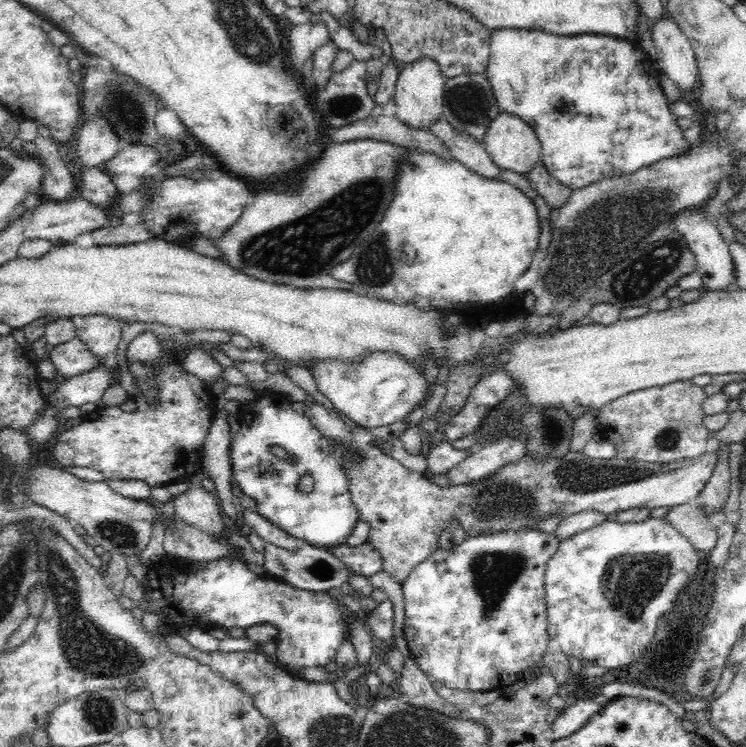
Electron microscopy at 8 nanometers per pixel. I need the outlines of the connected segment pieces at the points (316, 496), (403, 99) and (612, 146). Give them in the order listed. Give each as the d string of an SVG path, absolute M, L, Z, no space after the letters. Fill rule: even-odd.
M259 392L257 395L248 405L240 402L239 412L234 415L240 426L236 426L234 440L230 444L233 484L256 501L258 515L285 530L289 535L321 549L345 543L360 518L350 498L348 478L341 467L348 451L342 449L338 441L332 441L324 437L324 434L320 434L310 418L300 414L300 410L293 410L293 402L288 396L277 392ZM273 446L286 449L290 455L298 459L297 463L289 463L274 456ZM304 474L310 474L314 478L315 485L309 493L302 493L296 488L298 480Z
M420 58L416 62L406 62L399 71L395 84L393 101L396 104L395 115L408 126L430 130L430 126L440 120L444 108L444 87L446 78L437 62L431 58Z
M504 28L492 31L489 49L488 66L483 75L488 79L494 91L498 108L501 112L515 114L518 118L524 119L524 122L527 122L534 129L541 144L540 161L546 167L548 175L558 182L564 183L564 186L569 186L572 190L584 188L584 186L588 186L592 182L598 182L598 180L633 174L644 166L650 166L654 162L662 161L665 158L684 154L688 149L691 149L692 144L684 139L684 130L681 130L677 125L678 117L672 115L668 109L670 102L666 99L662 87L660 87L659 68L638 42L629 42L602 34L557 36L542 30Z

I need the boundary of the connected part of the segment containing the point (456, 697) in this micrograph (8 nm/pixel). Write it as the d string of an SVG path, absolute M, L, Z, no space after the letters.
M432 680L435 690L444 700L455 704L466 715L478 715L482 708L494 702L497 698L504 696L502 689L496 690L452 690Z

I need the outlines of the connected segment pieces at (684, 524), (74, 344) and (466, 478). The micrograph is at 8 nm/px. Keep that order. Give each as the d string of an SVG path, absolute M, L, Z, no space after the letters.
M692 499L684 504L670 507L670 510L664 514L664 521L668 521L680 534L683 534L695 547L696 550L712 552L717 543L717 526L725 522L724 514L710 515L709 518L703 513L703 510L696 505L696 499Z
M76 336L68 339L68 342L56 345L49 352L49 357L58 374L68 379L84 374L100 365L117 367L117 360L114 356L101 360L101 358L94 356Z
M500 438L494 444L478 447L460 464L447 470L446 476L452 485L470 484L493 475L505 464L519 461L526 456L526 442L520 438Z

